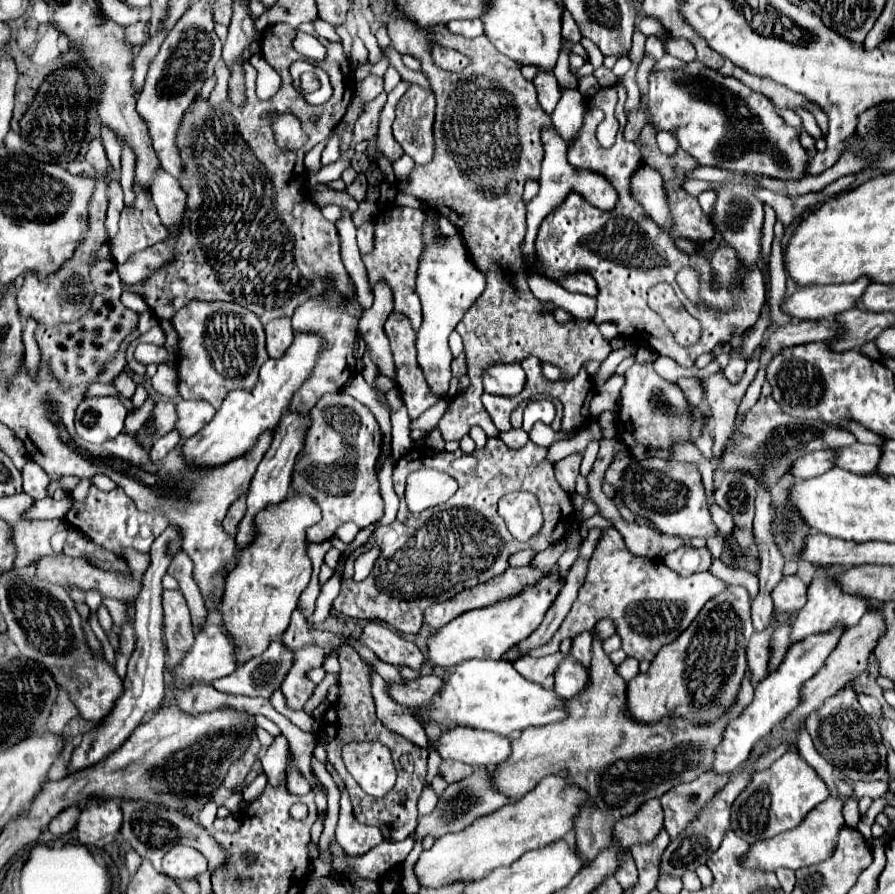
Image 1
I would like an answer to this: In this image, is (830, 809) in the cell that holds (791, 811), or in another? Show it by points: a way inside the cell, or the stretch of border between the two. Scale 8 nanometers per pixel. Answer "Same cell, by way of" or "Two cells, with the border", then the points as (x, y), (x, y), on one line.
Two cells, with the border (764, 840), (796, 828), (807, 817), (809, 812), (812, 812), (821, 802), (826, 800), (828, 794)

